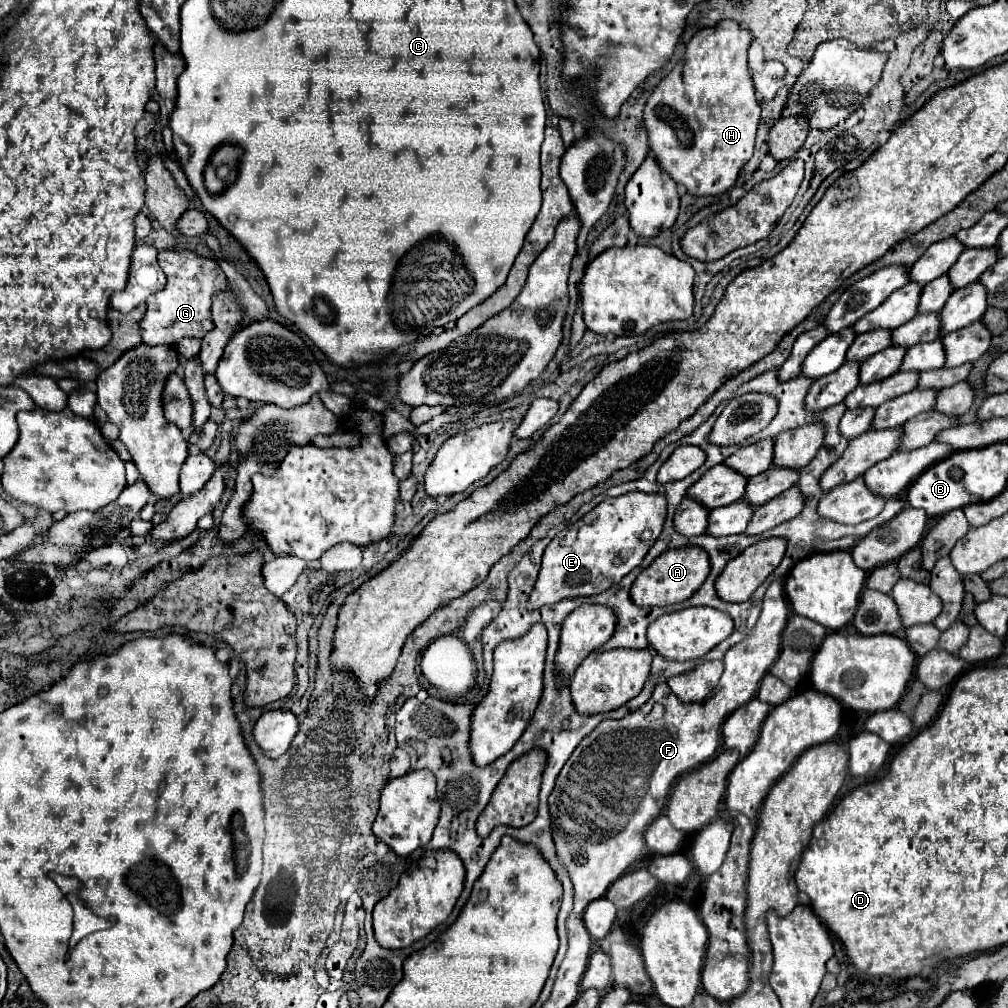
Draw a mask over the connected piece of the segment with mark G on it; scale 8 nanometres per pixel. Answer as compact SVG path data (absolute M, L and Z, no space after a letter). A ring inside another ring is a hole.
M164 250L158 254L160 268L166 272L168 284L162 292L150 296L146 316L140 324L142 328L142 342L156 346L156 344L170 344L174 346L184 336L204 338L204 334L214 328L210 316L210 300L218 288L226 288L226 278L220 266L214 260L196 256L194 252L174 252Z

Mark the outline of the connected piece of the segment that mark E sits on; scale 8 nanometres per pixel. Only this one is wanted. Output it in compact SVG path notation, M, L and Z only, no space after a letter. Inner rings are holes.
M630 492L630 494L618 496L618 498L606 498L604 502L600 502L594 510L584 514L578 522L574 522L572 526L558 532L556 538L546 546L538 580L530 592L528 612L540 610L544 606L552 606L566 598L596 596L596 594L606 592L610 586L618 584L628 572L632 572L636 566L640 566L648 548L652 546L652 542L642 542L640 534L644 534L648 530L650 534L654 534L654 540L658 540L658 536L662 532L664 518L666 518L666 500L662 498L662 494Z

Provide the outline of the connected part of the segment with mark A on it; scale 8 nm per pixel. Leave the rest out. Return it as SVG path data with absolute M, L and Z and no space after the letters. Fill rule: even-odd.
M696 546L674 548L660 554L646 570L638 574L630 588L630 598L640 608L654 608L654 606L670 606L688 600L706 580L710 572L710 562L706 560L706 552Z

